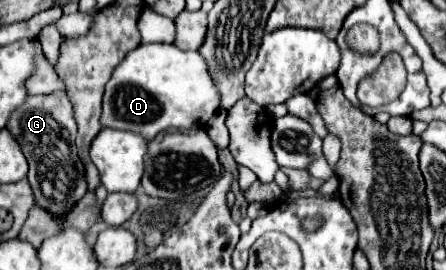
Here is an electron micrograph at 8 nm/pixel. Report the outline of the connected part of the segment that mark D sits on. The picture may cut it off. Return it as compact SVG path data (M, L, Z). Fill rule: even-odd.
M148 43L128 51L112 71L102 101L102 127L124 129L154 139L170 127L204 127L218 111L220 95L198 51L182 51L176 45Z

